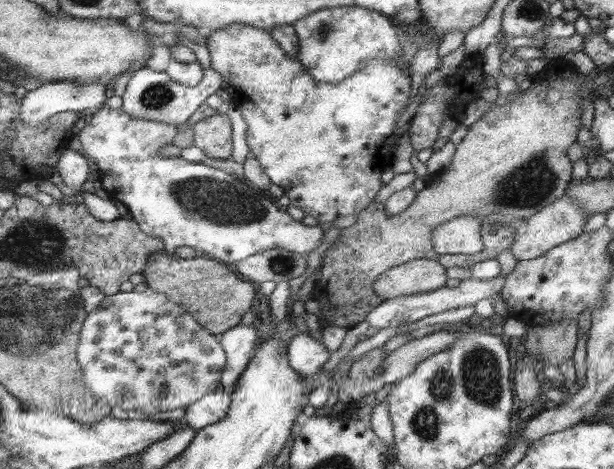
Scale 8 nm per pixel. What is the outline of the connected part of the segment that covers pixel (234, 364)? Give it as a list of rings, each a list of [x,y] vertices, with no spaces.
[[[250,320],[241,322],[224,331],[220,336],[224,352],[227,352],[227,367],[223,368],[219,380],[220,390],[230,394],[236,387],[240,374],[246,369],[248,361],[254,356],[256,330]]]

